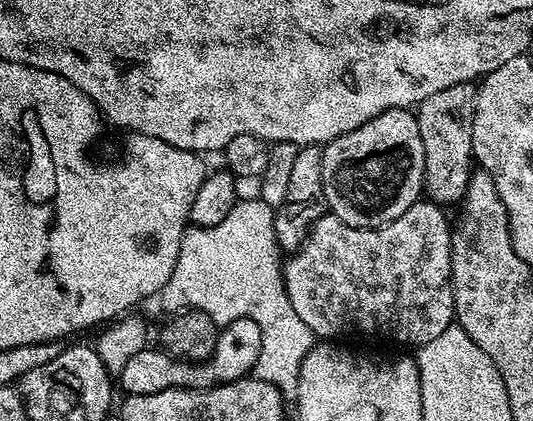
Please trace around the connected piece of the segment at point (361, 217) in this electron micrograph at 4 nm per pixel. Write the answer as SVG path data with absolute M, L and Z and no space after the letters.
M388 109L355 131L337 137L322 148L323 191L328 212L343 223L360 229L377 229L391 223L414 205L425 183L425 148L419 139L419 123L409 109Z

